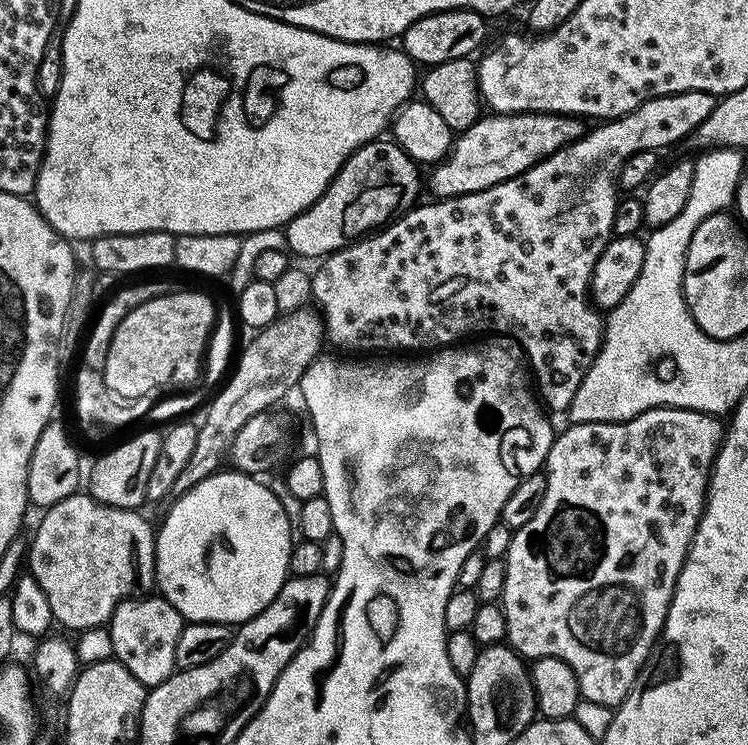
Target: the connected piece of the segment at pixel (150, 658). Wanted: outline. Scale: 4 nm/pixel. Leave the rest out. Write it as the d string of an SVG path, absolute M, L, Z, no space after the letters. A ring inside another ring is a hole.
M140 594L135 598L122 600L106 625L110 638L114 642L113 657L122 666L126 666L126 670L130 670L130 674L134 674L134 678L138 678L145 689L154 689L177 671L174 650L178 650L178 634L182 634L185 623L182 613L159 594Z

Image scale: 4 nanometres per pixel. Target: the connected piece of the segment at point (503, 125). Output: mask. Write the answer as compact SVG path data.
M521 112L519 114L488 114L474 122L455 137L452 151L431 169L433 197L447 198L450 196L465 196L471 192L481 192L490 186L498 186L515 176L521 176L530 170L539 160L545 160L560 148L573 144L586 131L583 119L575 116L557 116L555 114L537 114Z

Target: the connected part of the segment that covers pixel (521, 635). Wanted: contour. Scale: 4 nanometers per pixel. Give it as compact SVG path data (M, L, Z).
M652 408L649 412L643 412L633 418L633 420L601 420L599 424L573 424L567 425L568 429L564 433L557 435L552 441L548 458L546 461L546 494L542 498L542 502L538 506L538 510L534 514L534 518L530 518L530 522L526 522L526 526L515 529L512 534L512 541L508 547L508 554L504 560L504 569L506 570L506 582L504 583L504 595L502 597L502 607L504 617L506 618L506 637L507 643L513 652L519 652L521 657L527 658L529 661L541 660L542 658L558 658L562 662L566 662L566 666L570 666L574 670L574 674L578 678L578 686L580 687L580 695L583 699L590 702L598 702L598 706L606 706L610 709L617 709L627 696L632 693L632 689L636 687L641 679L640 671L644 668L644 663L648 660L648 655L652 652L656 640L661 639L664 630L664 620L668 617L668 608L672 605L672 595L676 589L678 582L678 574L684 565L684 559L688 556L688 548L692 545L692 539L696 533L696 528L700 525L700 516L704 513L704 501L708 495L708 478L712 475L712 466L716 463L716 456L720 453L720 446L726 431L725 425L719 424L717 417L710 412L699 412L698 410L690 410L689 408Z

